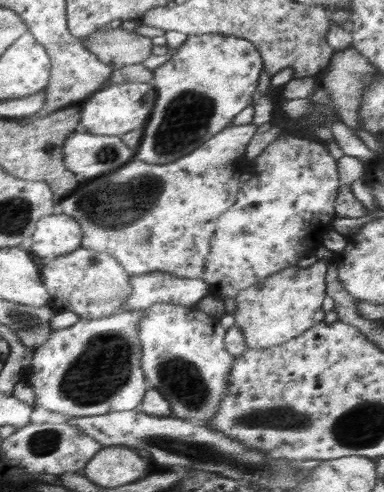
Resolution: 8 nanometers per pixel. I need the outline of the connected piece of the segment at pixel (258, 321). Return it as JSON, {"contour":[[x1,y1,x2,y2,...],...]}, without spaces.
{"contour":[[317,259,312,266,306,268,289,266,238,293,233,316,235,325,243,332,247,348,264,350,284,344,304,334,324,318,325,312,321,306,327,297,328,263,326,259]]}

